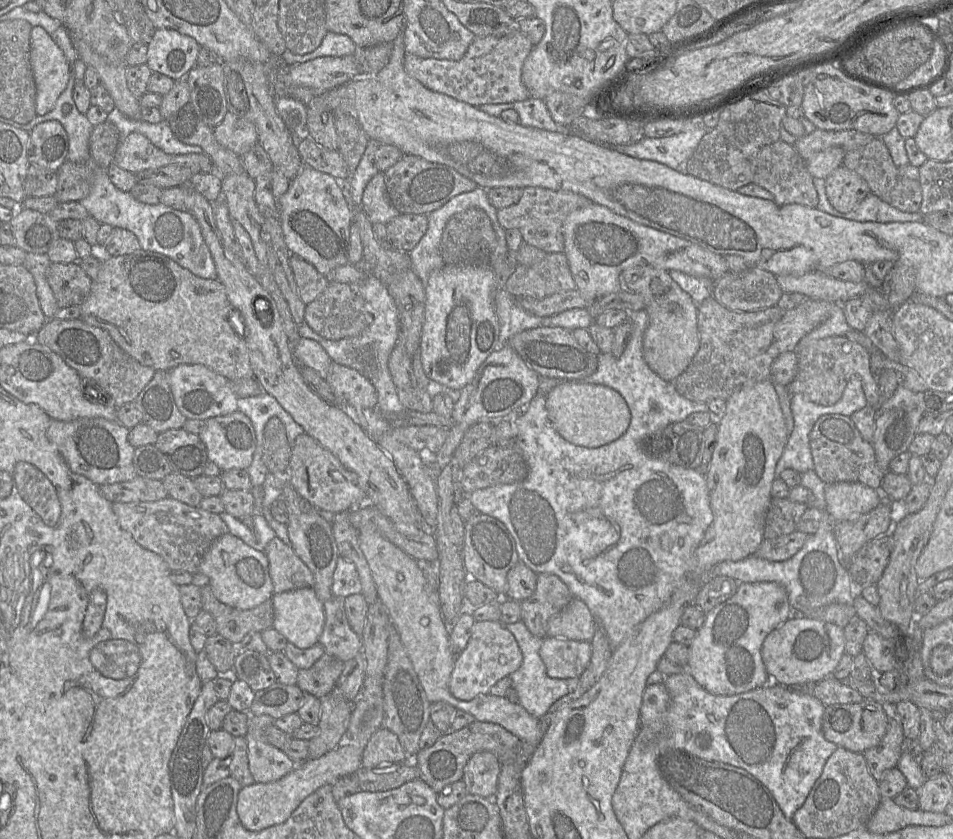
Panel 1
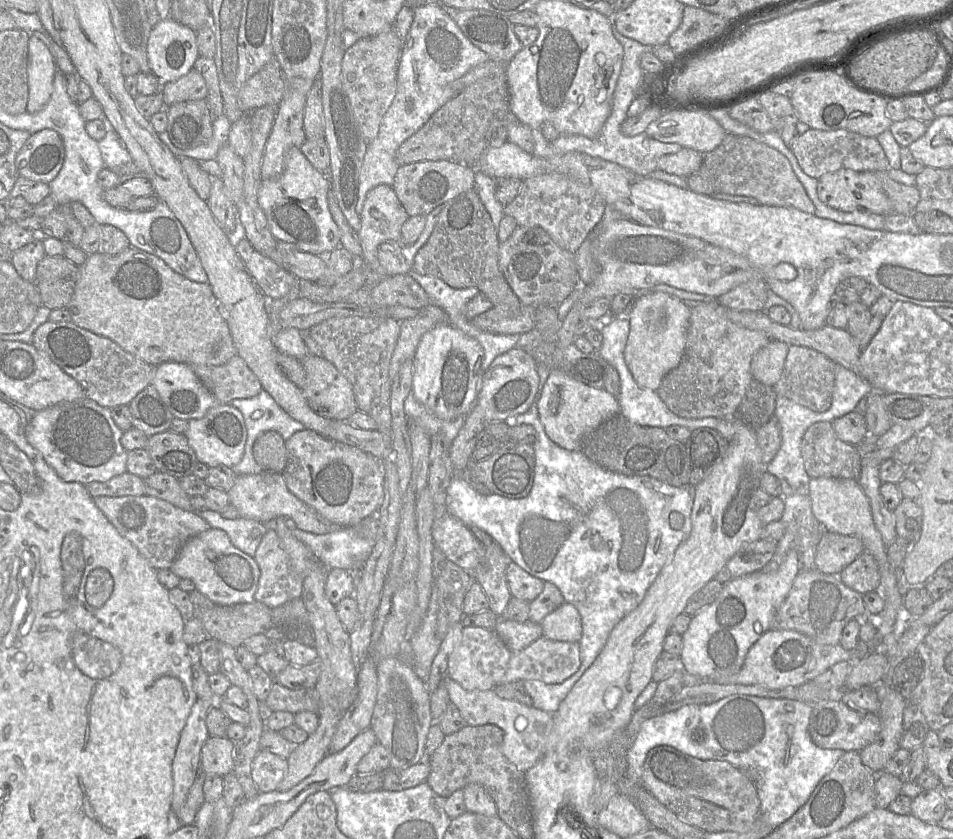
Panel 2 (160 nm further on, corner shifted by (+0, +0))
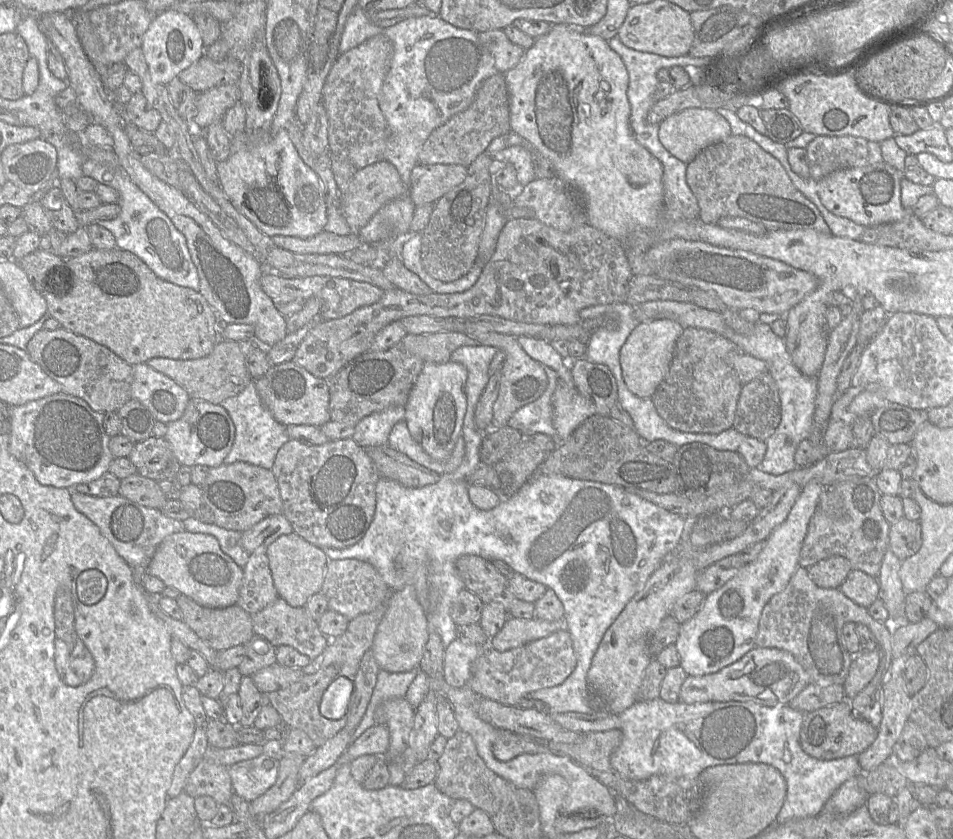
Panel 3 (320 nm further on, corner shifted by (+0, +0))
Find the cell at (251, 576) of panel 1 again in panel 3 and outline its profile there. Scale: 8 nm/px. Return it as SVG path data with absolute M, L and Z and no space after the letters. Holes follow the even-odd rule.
M177 532L159 544L146 567L146 573L176 588L196 603L209 608L226 608L237 604L243 579L243 568L225 554L219 541L210 534Z

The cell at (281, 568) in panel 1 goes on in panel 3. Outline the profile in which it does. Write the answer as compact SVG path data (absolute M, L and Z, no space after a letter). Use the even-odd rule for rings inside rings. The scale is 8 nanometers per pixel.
M266 553L250 554L243 570L237 605L252 615L274 602L279 596Z

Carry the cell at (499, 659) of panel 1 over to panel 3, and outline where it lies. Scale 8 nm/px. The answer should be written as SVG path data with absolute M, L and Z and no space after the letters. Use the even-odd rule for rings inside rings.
M456 638L445 649L443 677L448 685L455 688L467 686L475 659L485 648L466 644Z

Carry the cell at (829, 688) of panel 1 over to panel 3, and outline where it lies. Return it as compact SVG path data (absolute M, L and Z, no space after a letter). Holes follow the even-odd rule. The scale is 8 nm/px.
M799 565L785 589L775 594L764 606L756 647L778 648L791 653L810 677L810 683L820 686L843 685L853 657L843 642L842 628L846 622L867 626L880 650L880 663L875 676L849 701L853 714L878 729L882 718L883 684L892 661L893 627L872 618L867 608L853 602L839 588L817 586L809 577L807 568Z

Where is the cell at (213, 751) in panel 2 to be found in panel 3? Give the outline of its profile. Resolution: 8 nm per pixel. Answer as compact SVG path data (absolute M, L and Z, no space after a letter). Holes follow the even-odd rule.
M203 758L187 779L184 792L193 798L210 796L219 805L230 804L234 791L229 767Z

